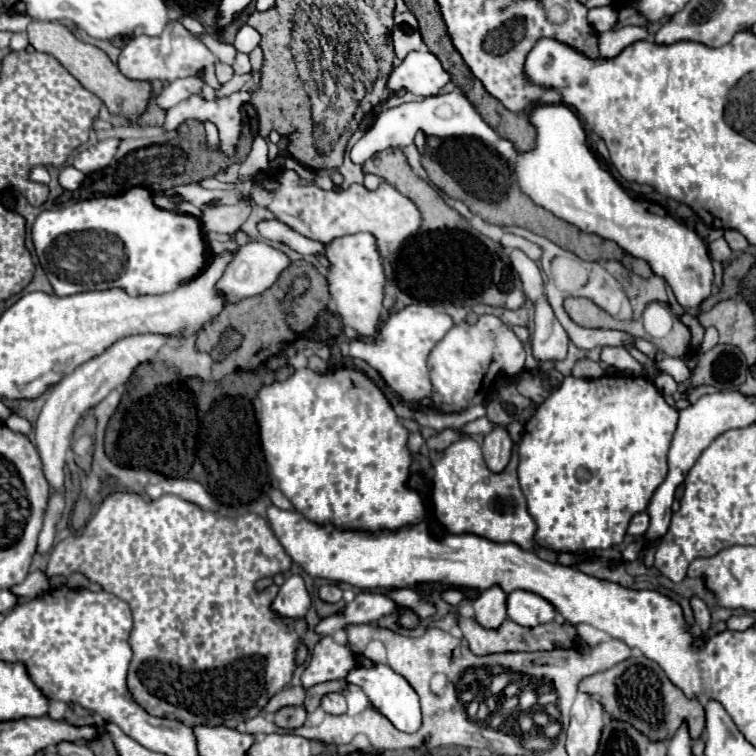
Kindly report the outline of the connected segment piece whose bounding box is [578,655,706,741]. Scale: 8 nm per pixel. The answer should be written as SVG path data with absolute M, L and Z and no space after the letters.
M644 655L630 657L602 673L594 673L580 681L578 689L588 695L596 695L604 711L616 719L634 725L650 741L668 741L676 735L682 723L688 723L692 739L698 739L706 727L704 707L698 699L688 699L676 685L670 683L666 673Z

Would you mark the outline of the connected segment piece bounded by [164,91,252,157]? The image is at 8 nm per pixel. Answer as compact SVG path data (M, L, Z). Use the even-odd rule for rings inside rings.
M238 91L230 97L220 97L216 101L206 101L200 95L188 97L174 105L164 121L166 129L176 129L188 119L196 119L200 123L214 123L220 133L220 151L226 157L236 155L236 147L242 133L242 121L240 121L240 109L244 103L248 103L252 93Z

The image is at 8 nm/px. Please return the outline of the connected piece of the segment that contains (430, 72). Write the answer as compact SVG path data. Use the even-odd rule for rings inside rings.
M414 51L392 69L386 89L390 93L406 89L414 95L430 97L436 95L448 81L450 75L442 69L440 61L430 51Z

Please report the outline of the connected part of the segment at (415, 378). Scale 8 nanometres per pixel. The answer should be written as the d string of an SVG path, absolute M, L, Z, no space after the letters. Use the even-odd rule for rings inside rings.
M408 305L402 311L388 317L386 323L382 323L378 337L372 343L364 343L360 339L350 343L350 355L366 361L370 367L374 367L384 381L408 403L414 407L420 407L422 399L432 397L432 383L426 367L426 359L434 345L448 333L452 327L452 319L446 313L434 311L430 305Z

